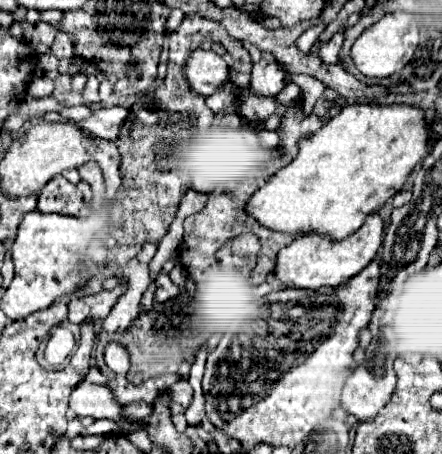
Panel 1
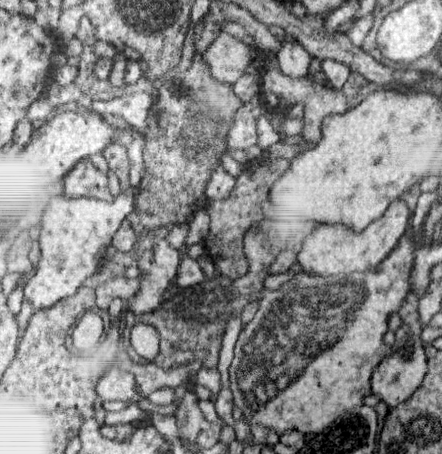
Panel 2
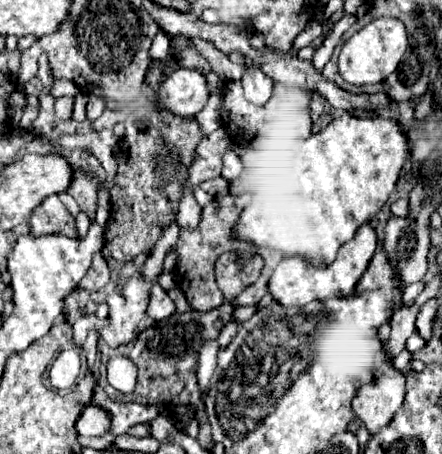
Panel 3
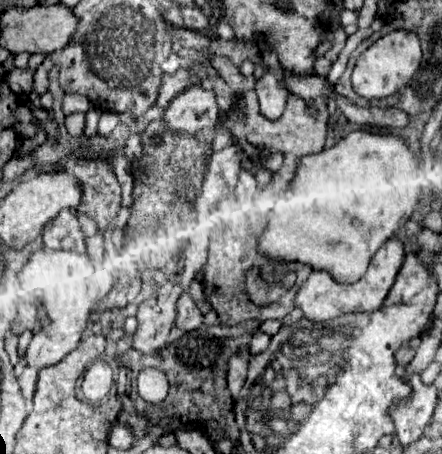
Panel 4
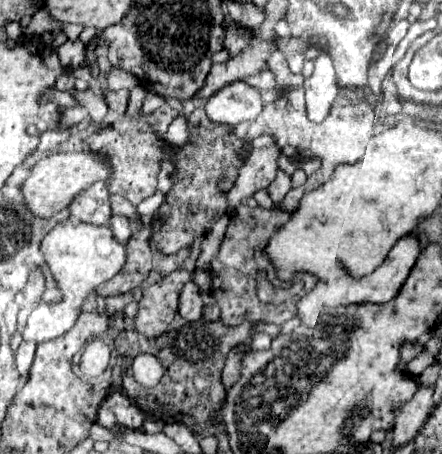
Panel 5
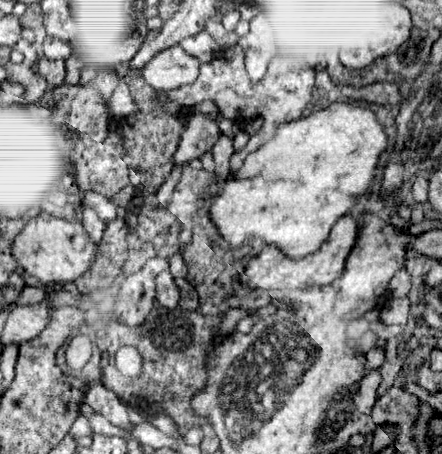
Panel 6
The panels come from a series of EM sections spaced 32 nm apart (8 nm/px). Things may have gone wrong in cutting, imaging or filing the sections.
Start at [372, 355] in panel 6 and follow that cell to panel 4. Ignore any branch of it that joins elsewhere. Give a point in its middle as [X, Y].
[430, 375]

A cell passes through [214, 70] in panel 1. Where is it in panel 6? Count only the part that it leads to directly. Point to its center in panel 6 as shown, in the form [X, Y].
[172, 69]

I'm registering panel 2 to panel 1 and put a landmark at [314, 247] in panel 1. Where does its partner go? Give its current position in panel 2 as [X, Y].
[341, 231]

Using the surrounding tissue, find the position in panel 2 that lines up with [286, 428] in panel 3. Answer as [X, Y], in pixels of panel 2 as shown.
[306, 401]

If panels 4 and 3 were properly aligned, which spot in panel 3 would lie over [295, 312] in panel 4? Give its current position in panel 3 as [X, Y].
[265, 301]

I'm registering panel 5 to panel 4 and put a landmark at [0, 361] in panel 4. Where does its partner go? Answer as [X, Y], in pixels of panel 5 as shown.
[0, 327]

